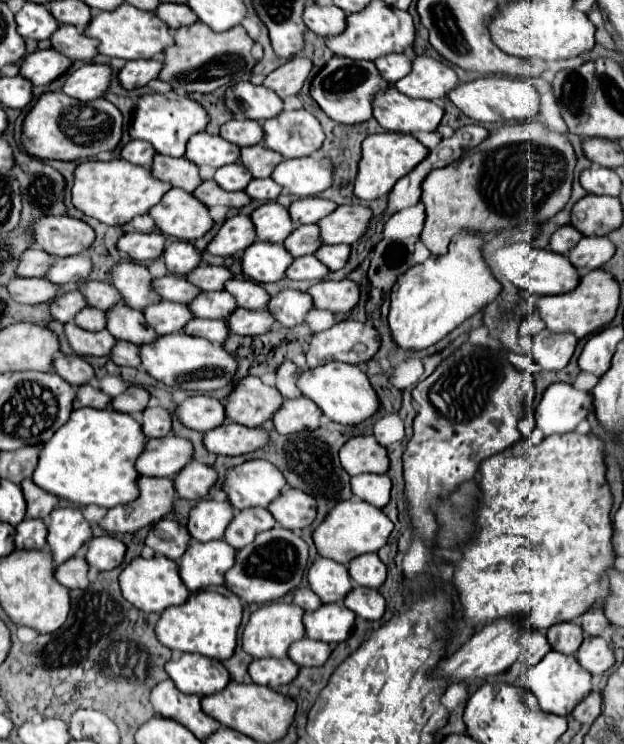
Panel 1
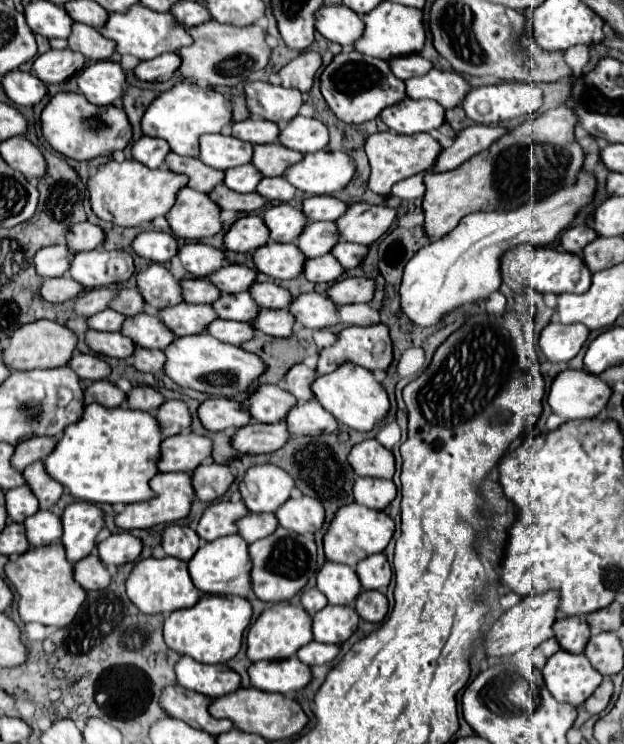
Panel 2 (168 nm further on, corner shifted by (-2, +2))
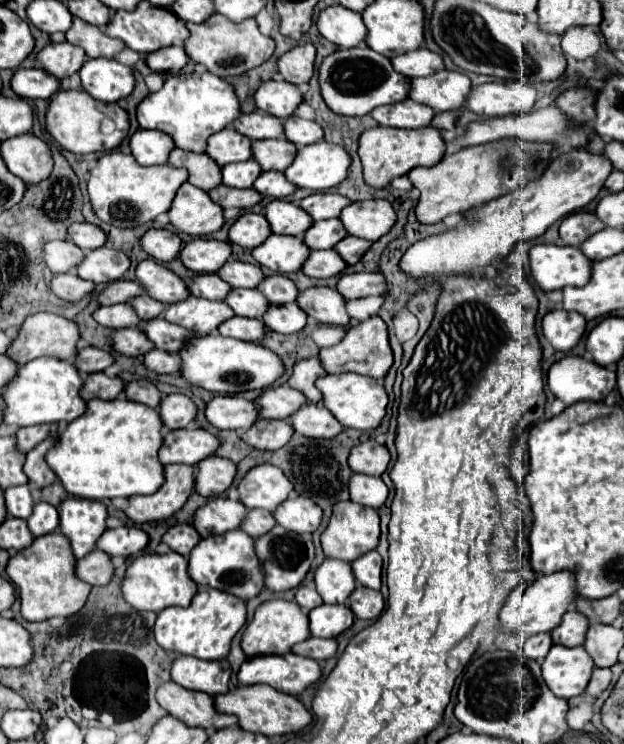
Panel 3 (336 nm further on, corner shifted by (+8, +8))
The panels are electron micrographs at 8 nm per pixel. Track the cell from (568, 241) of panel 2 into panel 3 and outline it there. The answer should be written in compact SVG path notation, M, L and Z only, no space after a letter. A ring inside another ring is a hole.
M572 213L572 215L564 217L564 221L560 223L560 239L564 245L580 247L590 235L594 235L602 229L604 229L604 223L600 223L596 215Z

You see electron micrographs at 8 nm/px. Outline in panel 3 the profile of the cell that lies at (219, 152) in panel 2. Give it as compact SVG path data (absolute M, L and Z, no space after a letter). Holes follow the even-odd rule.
M222 129L208 139L206 153L220 165L248 161L252 157L252 141L246 135L240 135L236 129Z

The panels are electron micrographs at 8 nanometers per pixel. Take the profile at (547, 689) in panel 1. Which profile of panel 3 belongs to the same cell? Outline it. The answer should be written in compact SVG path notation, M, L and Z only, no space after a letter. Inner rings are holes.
M554 645L542 663L542 675L556 697L582 695L594 669L592 657L582 647Z

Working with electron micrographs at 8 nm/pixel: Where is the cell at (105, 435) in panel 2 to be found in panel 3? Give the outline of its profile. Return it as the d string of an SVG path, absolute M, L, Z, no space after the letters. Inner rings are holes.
M128 399L88 401L88 409L82 417L74 419L66 431L60 433L56 447L52 447L46 455L48 465L60 477L64 489L70 495L82 499L114 499L114 497L132 497L132 495L152 495L164 483L164 465L158 459L158 449L162 447L162 419L160 415L142 405Z

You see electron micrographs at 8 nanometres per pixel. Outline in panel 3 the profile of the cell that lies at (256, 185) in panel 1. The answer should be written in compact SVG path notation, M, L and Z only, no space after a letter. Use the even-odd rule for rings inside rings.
M264 171L256 181L254 189L260 191L262 195L270 195L274 199L284 199L296 191L296 185L290 183L284 173L280 171Z

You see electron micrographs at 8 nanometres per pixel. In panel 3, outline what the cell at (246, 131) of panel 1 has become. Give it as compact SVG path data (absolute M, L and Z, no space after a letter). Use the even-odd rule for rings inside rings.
M262 111L240 115L234 121L234 129L250 139L276 139L276 137L284 135L282 125L284 125L284 121L280 121L274 115L262 113Z

